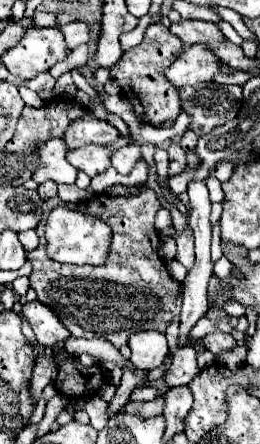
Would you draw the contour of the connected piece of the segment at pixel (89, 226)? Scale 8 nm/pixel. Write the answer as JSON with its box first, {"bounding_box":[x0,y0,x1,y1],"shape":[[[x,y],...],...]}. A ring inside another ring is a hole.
{"bounding_box":[45,208,111,266],"shape":[[[55,208],[49,214],[45,238],[47,238],[47,254],[51,256],[51,260],[57,262],[83,262],[99,266],[107,260],[111,248],[111,228],[107,228],[105,222],[69,208]]]}

